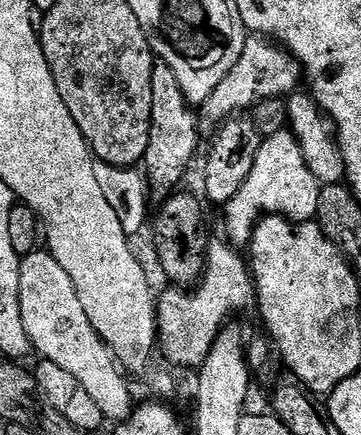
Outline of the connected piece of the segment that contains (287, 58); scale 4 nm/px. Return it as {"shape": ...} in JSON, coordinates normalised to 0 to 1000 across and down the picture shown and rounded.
{"shape":[[[706,78],[690,80],[676,94],[659,143],[648,143],[648,161],[637,161],[637,170],[626,170],[626,179],[604,189],[593,216],[582,216],[582,225],[551,241],[557,306],[584,317],[615,287],[706,248],[715,234],[795,225],[823,209],[834,193],[837,149],[809,131],[795,110],[751,90]]]}

